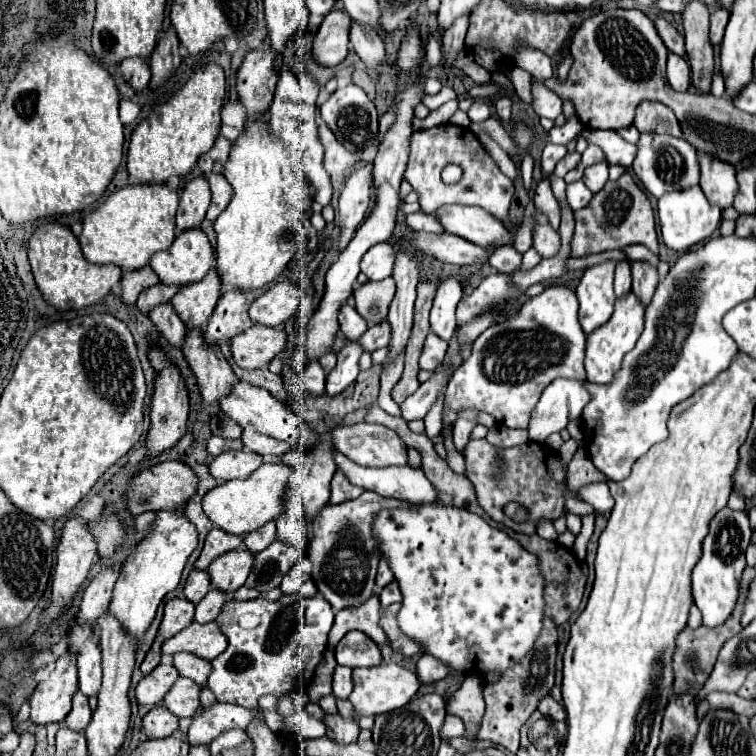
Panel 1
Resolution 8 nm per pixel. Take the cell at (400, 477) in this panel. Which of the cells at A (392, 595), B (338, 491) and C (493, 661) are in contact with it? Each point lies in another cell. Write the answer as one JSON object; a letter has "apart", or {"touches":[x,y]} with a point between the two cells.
{"A":"apart","B":{"touches":[349,480]},"C":{"touches":[420,503]}}

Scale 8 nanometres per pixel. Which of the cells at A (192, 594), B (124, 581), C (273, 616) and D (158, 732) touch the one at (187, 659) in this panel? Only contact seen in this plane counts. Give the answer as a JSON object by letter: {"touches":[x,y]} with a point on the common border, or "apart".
{"A":"apart","B":"apart","C":{"touches":[209,673]},"D":"apart"}

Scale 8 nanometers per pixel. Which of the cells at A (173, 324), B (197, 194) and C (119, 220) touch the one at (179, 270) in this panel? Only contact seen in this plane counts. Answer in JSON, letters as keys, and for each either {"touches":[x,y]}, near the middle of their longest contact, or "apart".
{"A":"apart","B":{"touches":[187,230]},"C":{"touches":[162,251]}}

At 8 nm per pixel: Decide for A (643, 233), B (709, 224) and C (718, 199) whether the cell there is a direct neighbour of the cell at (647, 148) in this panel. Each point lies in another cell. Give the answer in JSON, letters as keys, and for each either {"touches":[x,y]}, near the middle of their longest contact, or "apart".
{"A":{"touches":[638,183]},"B":{"touches":[678,190]},"C":{"touches":[699,167]}}

